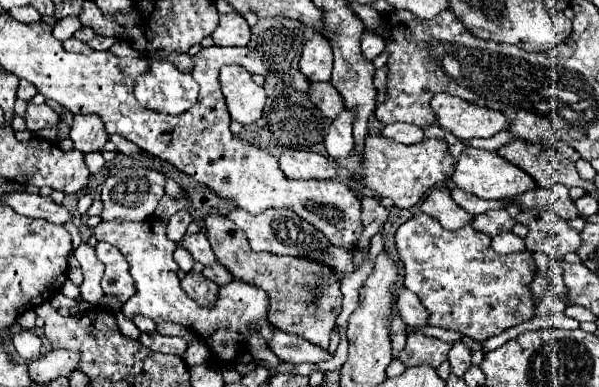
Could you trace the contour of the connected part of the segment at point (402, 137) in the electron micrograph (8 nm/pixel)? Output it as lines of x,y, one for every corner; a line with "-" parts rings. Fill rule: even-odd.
392,123
392,125
386,125
382,129
382,135
390,137
390,139
394,139
398,143
404,143
404,145
420,143
424,139
424,131
420,127
410,125
410,123

